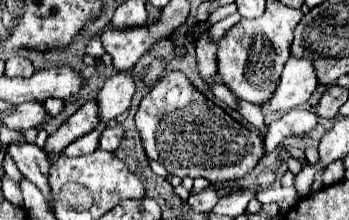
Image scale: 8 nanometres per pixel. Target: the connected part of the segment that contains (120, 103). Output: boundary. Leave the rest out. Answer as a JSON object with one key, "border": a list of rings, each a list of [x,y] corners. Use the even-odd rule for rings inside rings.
{"border":[[[116,72],[110,74],[102,86],[102,90],[96,96],[98,104],[98,120],[108,128],[116,122],[116,118],[130,108],[130,100],[134,94],[134,78],[130,72]]]}

